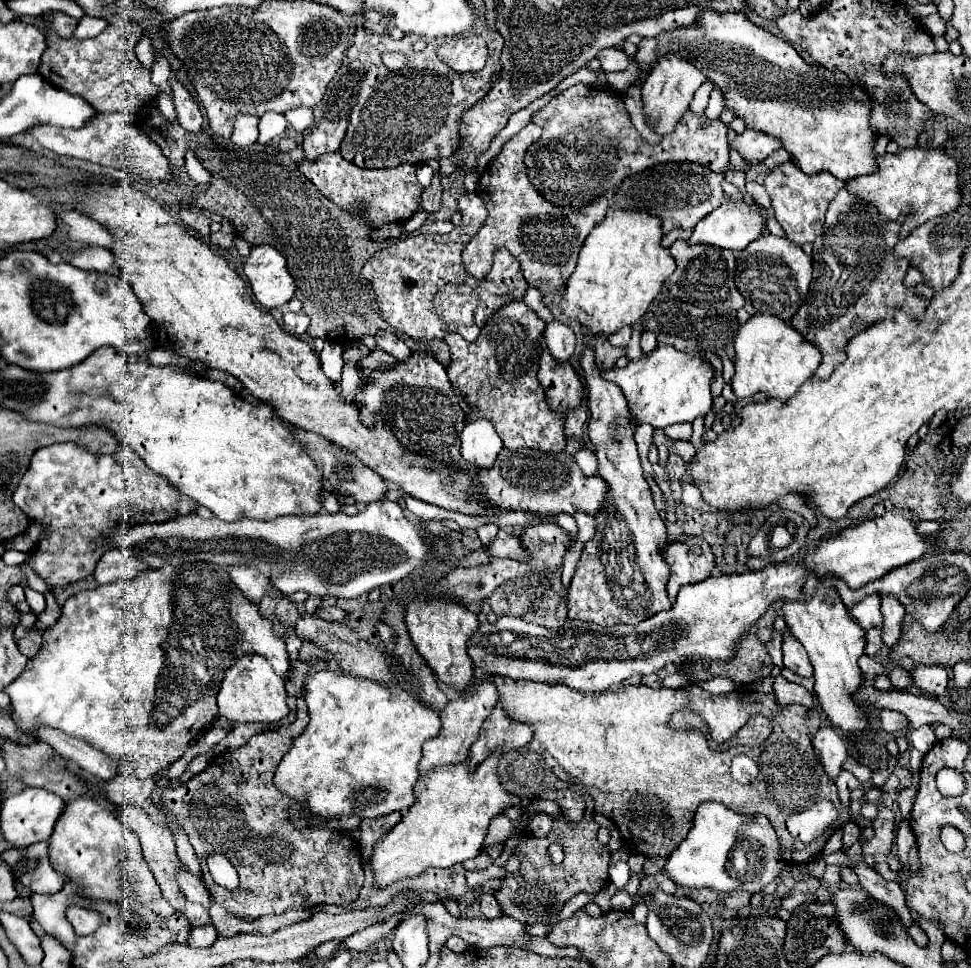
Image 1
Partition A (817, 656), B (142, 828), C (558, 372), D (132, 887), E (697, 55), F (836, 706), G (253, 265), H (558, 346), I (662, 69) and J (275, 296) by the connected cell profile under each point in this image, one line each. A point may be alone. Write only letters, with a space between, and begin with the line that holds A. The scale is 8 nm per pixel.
A F
B
C
D
E
G J
H
I

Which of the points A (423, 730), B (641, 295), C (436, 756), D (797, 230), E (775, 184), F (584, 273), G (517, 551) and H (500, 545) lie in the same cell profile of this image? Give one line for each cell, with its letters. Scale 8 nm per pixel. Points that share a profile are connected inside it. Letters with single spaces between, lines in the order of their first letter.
A
B F
C
D E
G H

